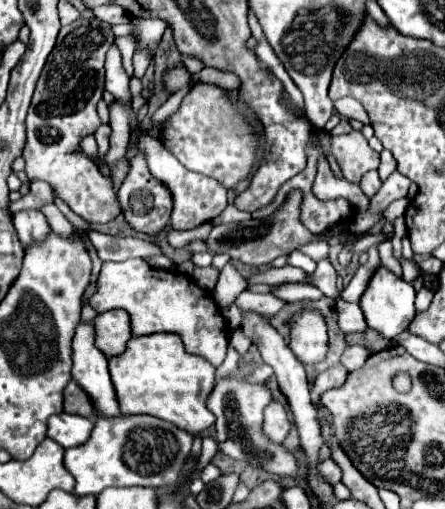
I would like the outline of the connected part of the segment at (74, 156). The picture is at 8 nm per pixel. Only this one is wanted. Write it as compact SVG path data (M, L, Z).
M92 18L92 20L76 20L70 26L62 26L56 46L48 56L48 62L42 70L42 76L36 84L36 92L32 96L32 104L26 118L26 148L22 158L26 160L26 176L30 180L40 178L54 186L58 196L70 206L72 212L82 216L86 222L110 222L120 214L120 204L112 186L112 180L102 176L96 162L86 158L80 150L80 140L88 134L94 134L100 126L100 118L96 112L96 104L104 92L104 58L108 48L114 42L114 34L110 24Z

